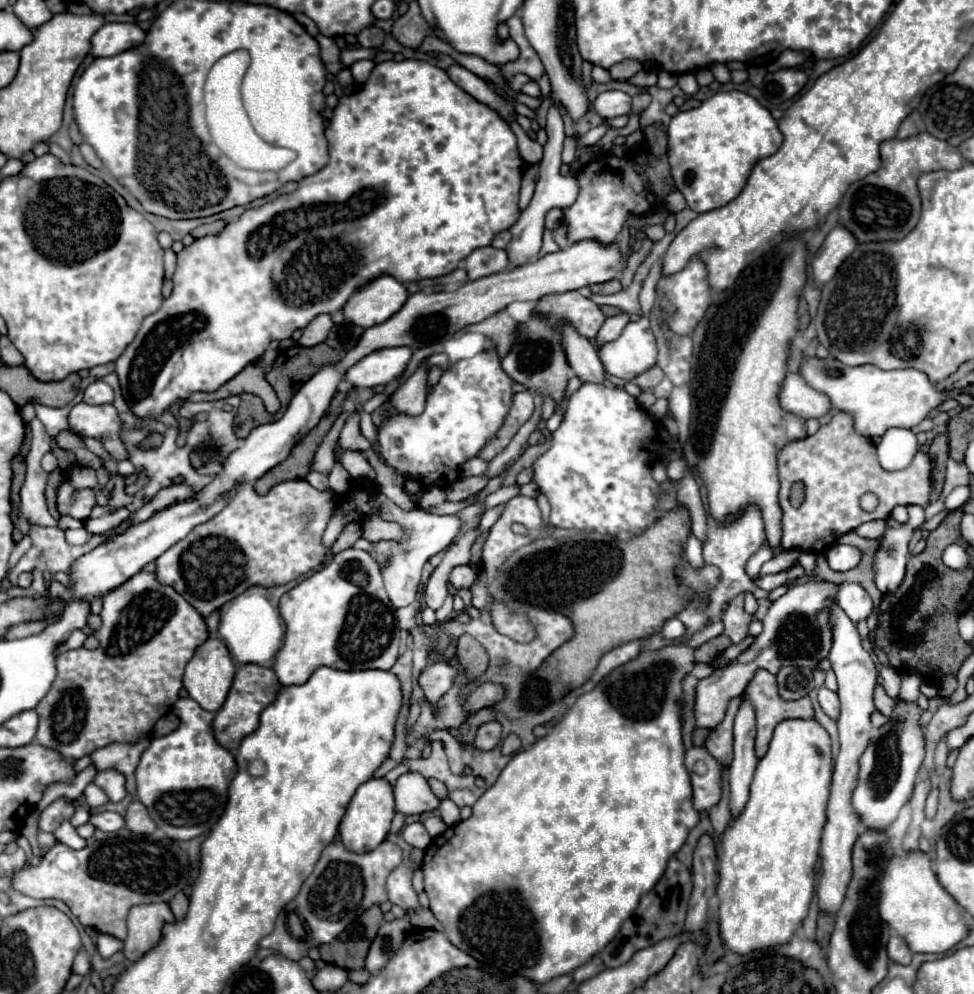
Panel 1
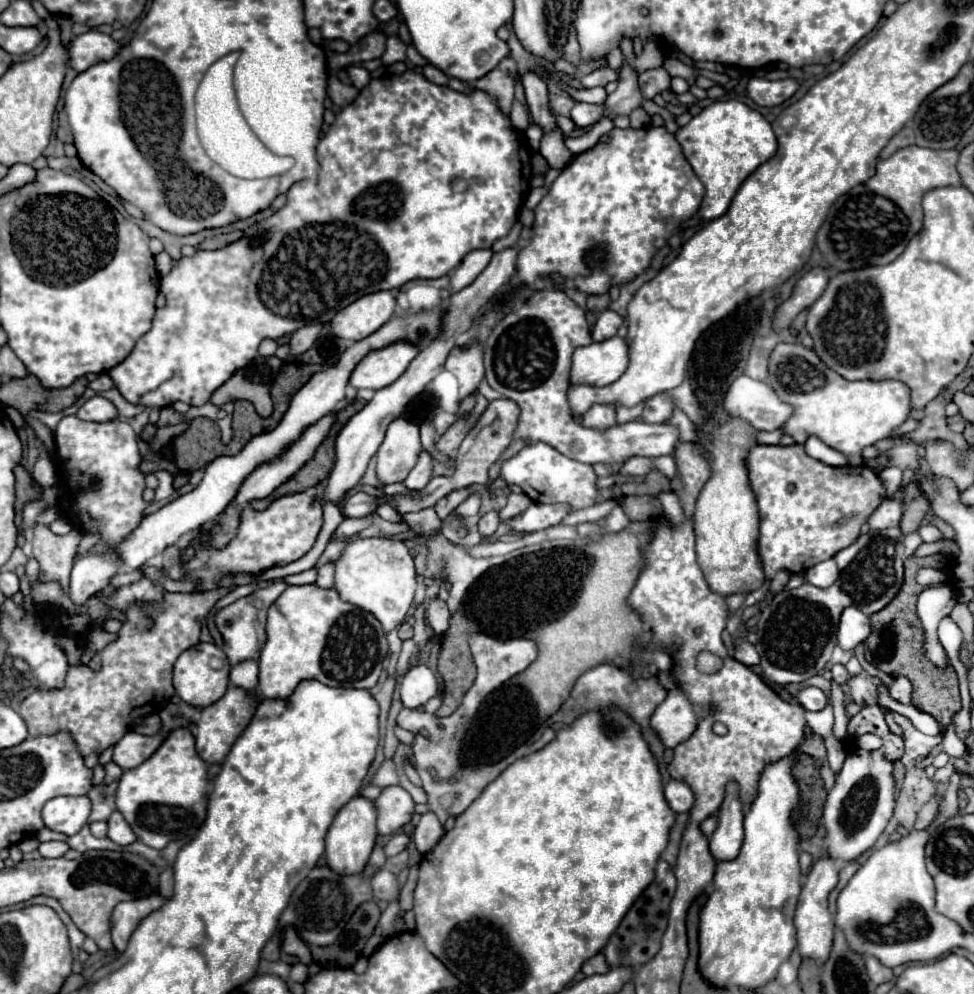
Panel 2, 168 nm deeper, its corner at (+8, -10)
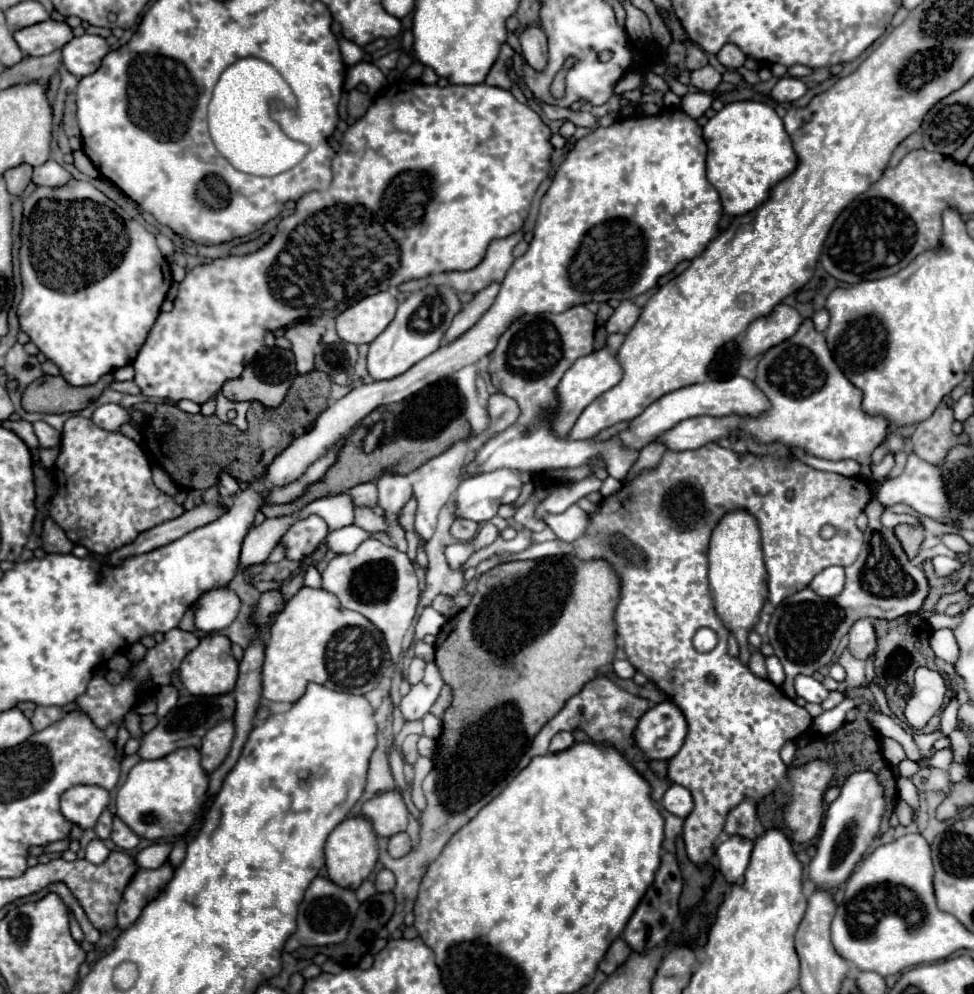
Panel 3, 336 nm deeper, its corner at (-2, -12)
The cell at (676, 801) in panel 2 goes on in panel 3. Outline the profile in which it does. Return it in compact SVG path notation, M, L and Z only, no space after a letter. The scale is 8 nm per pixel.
M672 784L664 798L662 798L662 804L668 812L680 816L680 818L686 818L692 810L694 810L694 800L692 800L692 794L688 788L680 786L680 784Z

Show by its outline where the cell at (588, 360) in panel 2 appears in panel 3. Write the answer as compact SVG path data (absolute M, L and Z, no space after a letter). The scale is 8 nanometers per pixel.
M602 348L602 350L596 350L596 352L588 354L588 356L578 358L578 360L574 362L574 366L562 376L562 380L560 380L558 388L556 388L560 404L558 404L558 410L556 410L554 418L552 418L552 428L554 428L560 436L568 434L568 430L574 426L576 418L580 416L580 412L582 412L596 396L600 396L600 394L604 394L608 388L616 386L616 384L620 382L622 374L624 374L624 370L622 370L616 354L612 354L608 348Z

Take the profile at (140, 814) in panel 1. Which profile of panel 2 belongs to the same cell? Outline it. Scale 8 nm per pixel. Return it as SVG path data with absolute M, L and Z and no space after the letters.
M116 810L108 818L108 838L120 846L128 846L136 840L136 834L130 830L128 822L122 818L122 814Z

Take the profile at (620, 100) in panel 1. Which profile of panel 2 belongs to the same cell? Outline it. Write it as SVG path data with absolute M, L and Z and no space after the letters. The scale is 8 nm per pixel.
M576 102L574 108L570 110L570 118L574 120L576 126L584 128L584 126L592 126L596 124L602 116L606 116L608 110L606 106L598 106L598 104L582 104L582 102Z

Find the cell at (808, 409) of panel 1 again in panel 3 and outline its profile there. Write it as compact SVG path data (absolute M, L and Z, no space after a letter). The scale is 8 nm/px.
M734 376L732 380L724 380L724 382L702 382L702 384L692 384L692 386L680 388L680 390L674 390L674 392L662 396L660 400L656 400L654 404L650 404L638 418L632 420L632 426L628 430L620 432L620 438L630 448L640 450L640 448L644 448L644 444L650 444L660 432L664 432L688 418L730 416L730 414L758 418L768 410L770 410L768 396L764 396L764 392L752 380L748 380L744 376Z

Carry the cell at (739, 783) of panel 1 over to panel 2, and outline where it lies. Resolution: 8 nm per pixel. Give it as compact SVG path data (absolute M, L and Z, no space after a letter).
M736 782L728 784L724 804L716 816L718 816L718 828L710 836L710 852L718 862L734 860L744 840L744 828L742 828L744 810Z

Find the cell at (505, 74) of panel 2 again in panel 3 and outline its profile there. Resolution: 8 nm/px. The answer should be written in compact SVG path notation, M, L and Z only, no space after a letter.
M504 44L502 52L500 52L500 56L496 60L496 64L492 66L490 74L486 76L486 84L488 86L498 86L498 88L504 88L504 90L512 88L512 78L508 74L512 58L514 58L514 50L508 44Z

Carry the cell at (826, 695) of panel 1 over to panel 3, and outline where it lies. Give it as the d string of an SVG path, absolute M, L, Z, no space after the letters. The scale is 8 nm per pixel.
M796 676L796 682L794 682L794 688L796 688L796 694L802 696L806 702L816 702L816 704L822 704L826 698L828 698L828 690L812 676Z

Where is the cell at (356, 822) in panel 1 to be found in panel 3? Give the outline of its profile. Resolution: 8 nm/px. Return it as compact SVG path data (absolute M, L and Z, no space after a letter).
M352 816L342 820L326 840L326 868L328 878L344 888L356 890L374 870L378 860L378 842L376 832L372 830L372 822L366 816Z

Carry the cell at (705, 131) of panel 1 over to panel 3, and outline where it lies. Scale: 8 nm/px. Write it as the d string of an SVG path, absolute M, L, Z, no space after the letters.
M732 102L724 106L704 126L708 146L706 178L716 188L722 208L730 216L740 216L760 206L778 180L796 168L796 154L780 116L762 102Z

